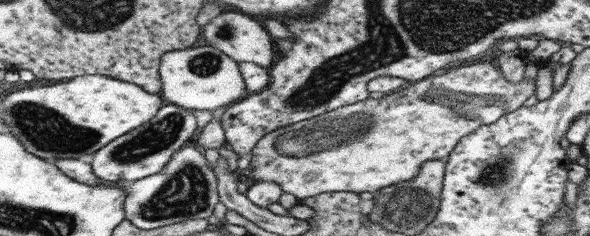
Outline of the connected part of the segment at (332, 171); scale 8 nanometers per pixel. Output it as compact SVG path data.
M481 62L459 69L448 68L411 82L408 87L383 95L380 99L367 97L325 112L315 119L303 120L266 133L251 149L249 179L272 181L282 188L282 193L291 193L299 199L329 191L358 194L369 191L374 194L388 185L412 178L424 161L445 159L458 139L477 129L478 125L497 121L498 117L520 108L534 91L534 81L525 77L517 83L509 83L501 76L494 62Z

